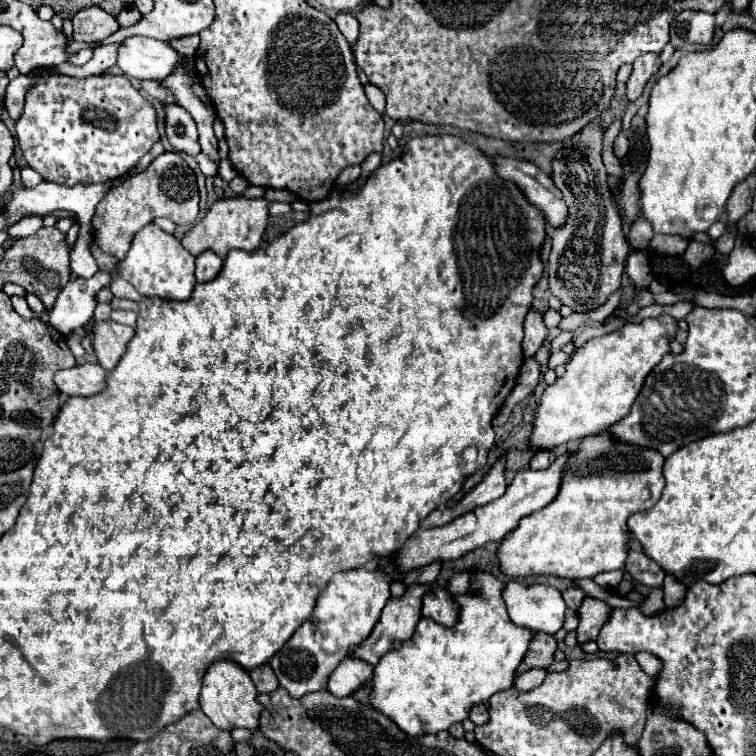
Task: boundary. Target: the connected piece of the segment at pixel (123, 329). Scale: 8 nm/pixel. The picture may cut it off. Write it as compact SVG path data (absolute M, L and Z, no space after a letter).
M107 319L107 321L97 323L93 333L95 333L93 349L99 359L99 365L105 371L111 371L119 363L119 359L123 357L127 343L133 339L135 329L129 325L121 325L113 319Z

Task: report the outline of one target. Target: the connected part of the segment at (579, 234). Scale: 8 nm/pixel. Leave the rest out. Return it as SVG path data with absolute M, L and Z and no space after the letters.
M595 121L589 123L581 133L569 139L569 145L557 153L553 161L553 181L557 189L561 189L567 205L569 205L569 219L563 229L557 229L553 235L553 249L549 255L549 289L551 295L557 297L563 305L571 307L577 313L589 313L609 299L611 293L615 293L621 285L621 273L627 259L627 241L621 229L621 217L619 209L613 203L613 197L609 193L607 185L607 171L601 163L601 139L605 129L599 127Z

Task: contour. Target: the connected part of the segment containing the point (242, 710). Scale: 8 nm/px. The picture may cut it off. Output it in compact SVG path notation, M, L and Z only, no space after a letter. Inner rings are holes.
M215 661L207 669L203 677L203 689L199 695L199 703L203 713L213 721L215 727L223 731L231 731L235 727L245 727L251 731L259 729L259 715L263 705L257 701L257 689L249 677L249 673L233 661Z

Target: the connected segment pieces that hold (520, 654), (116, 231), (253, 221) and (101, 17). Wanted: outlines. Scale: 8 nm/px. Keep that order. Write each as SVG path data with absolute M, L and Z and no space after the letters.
M477 571L471 581L473 595L457 595L457 603L461 607L459 621L453 627L443 627L429 617L421 617L415 633L407 639L401 649L389 651L381 657L381 661L373 667L373 681L369 703L379 713L387 715L403 733L407 735L423 735L423 733L439 733L447 731L453 723L461 723L469 717L473 705L487 703L491 695L511 689L515 681L515 671L523 661L527 647L533 639L533 631L517 627L505 609L505 601L501 597L503 583L489 573Z
M163 153L149 163L149 167L121 185L113 187L97 205L93 215L93 241L105 251L123 261L131 241L143 225L155 217L167 217L177 225L193 225L199 213L199 191L195 173L177 153Z
M267 189L263 197L259 199L245 199L245 197L231 197L231 199L221 199L211 205L207 215L199 225L195 225L185 237L183 237L183 247L191 255L199 255L203 251L213 251L221 259L227 257L231 249L245 249L253 251L259 249L263 233L267 229L267 219L269 219L269 203L287 202L292 203L297 197L287 190Z
M85 7L73 15L73 39L77 43L93 43L107 39L119 29L113 15L99 7Z

